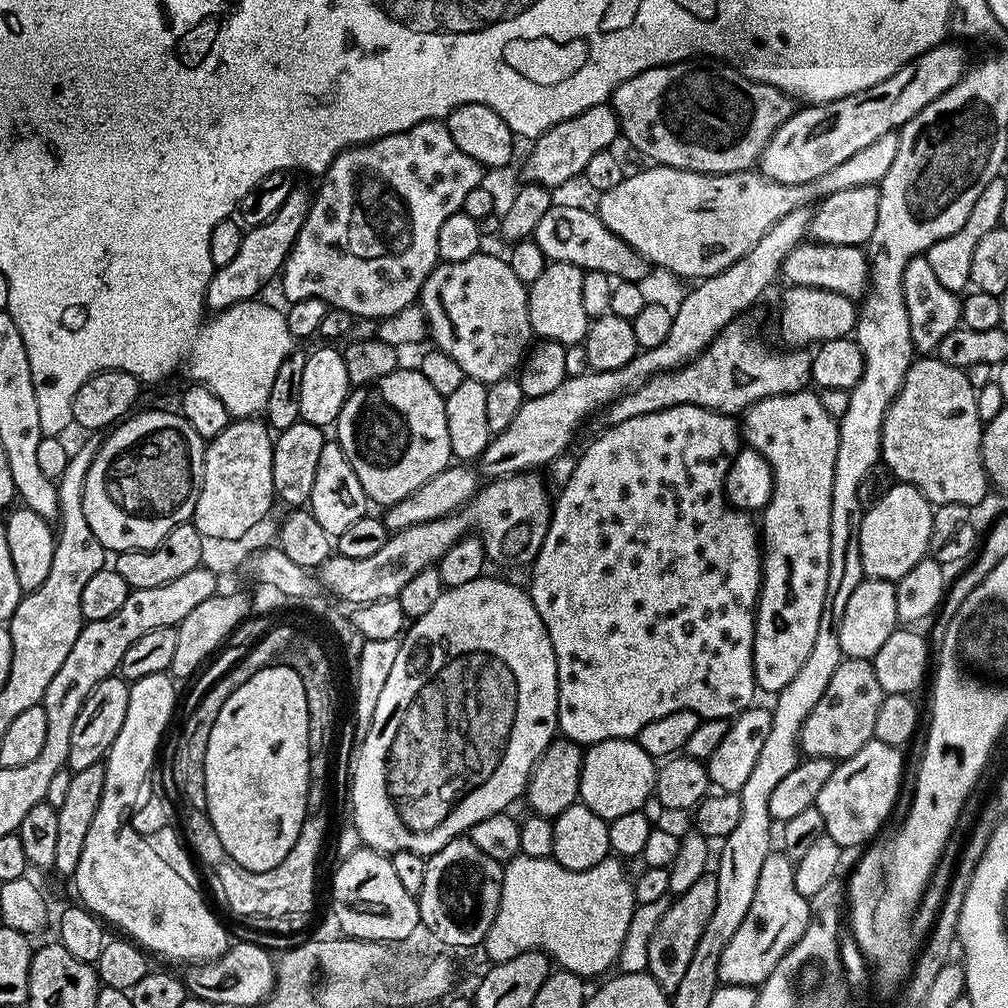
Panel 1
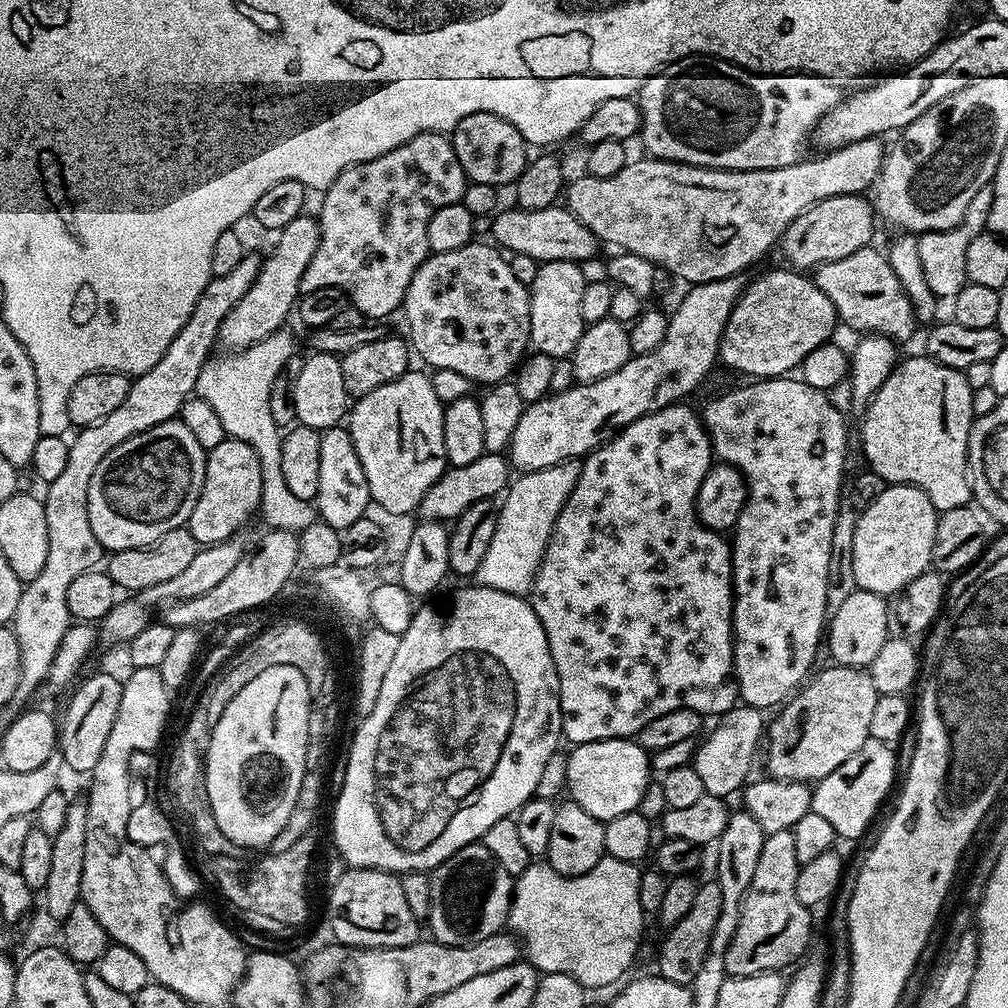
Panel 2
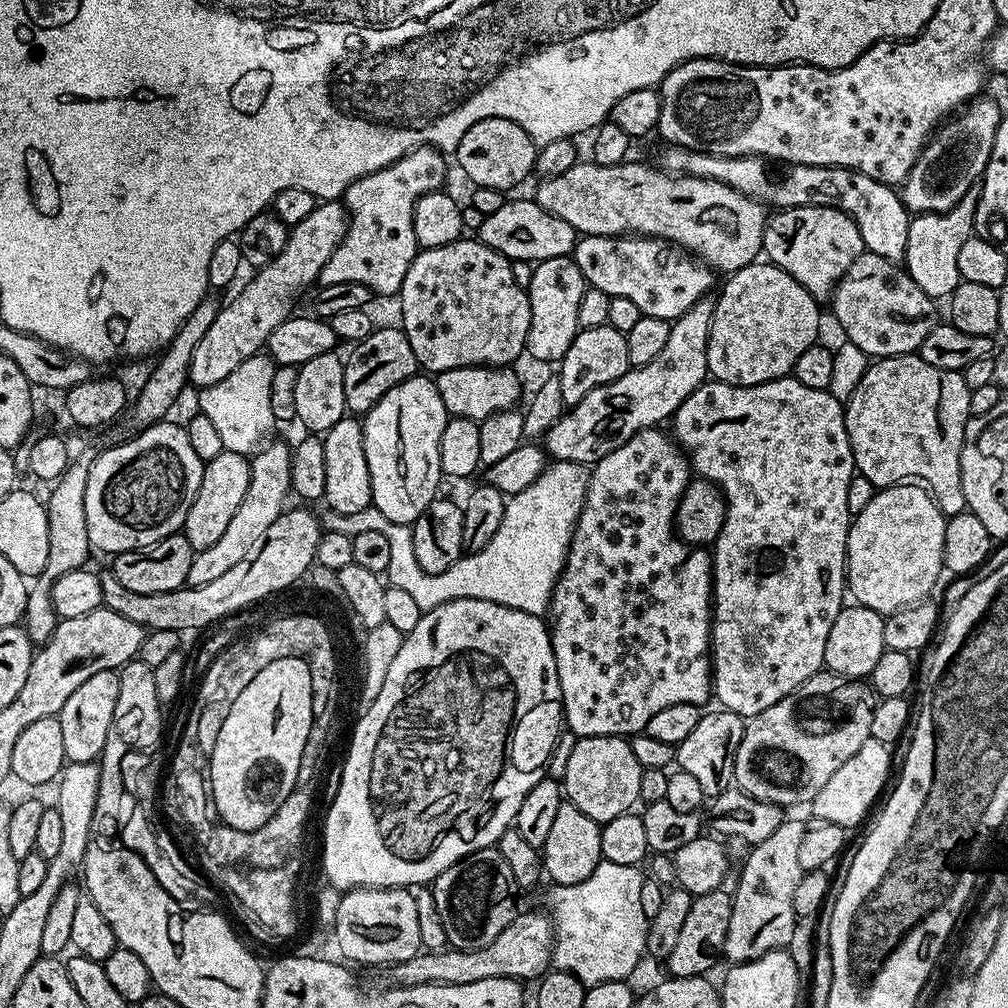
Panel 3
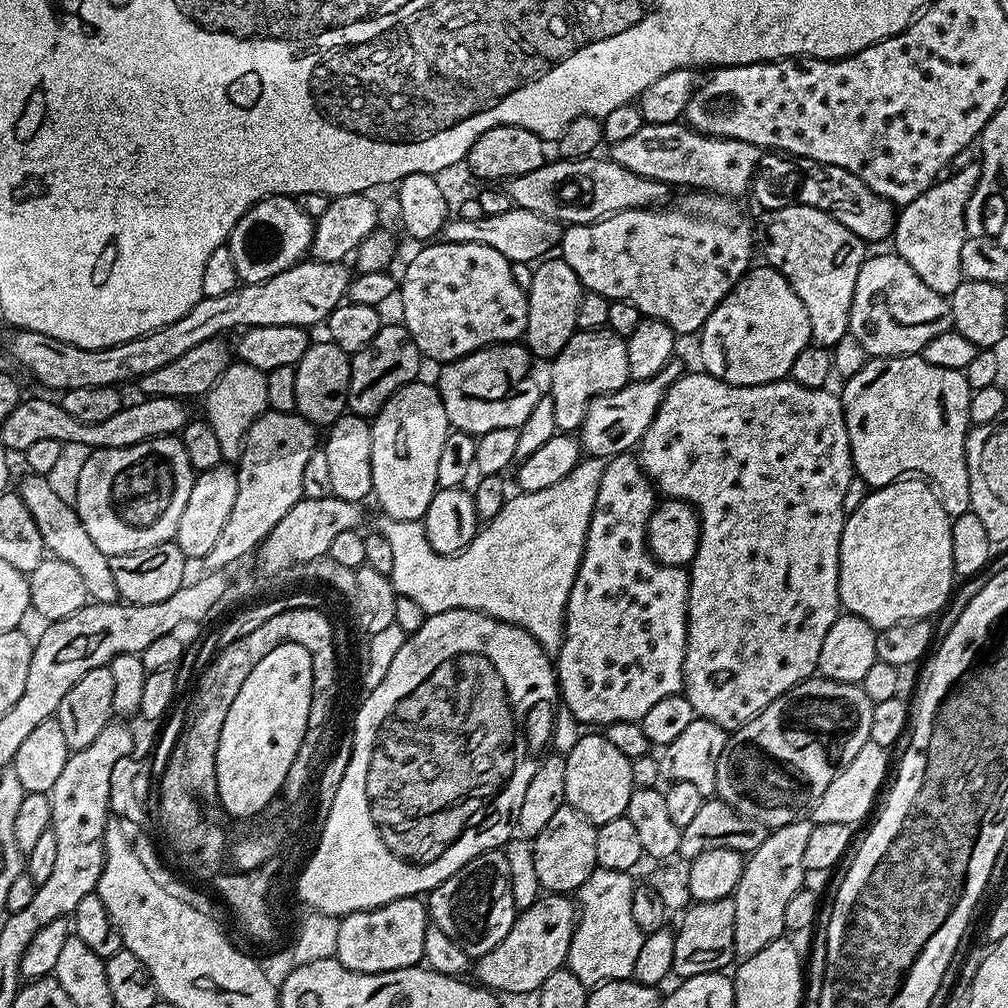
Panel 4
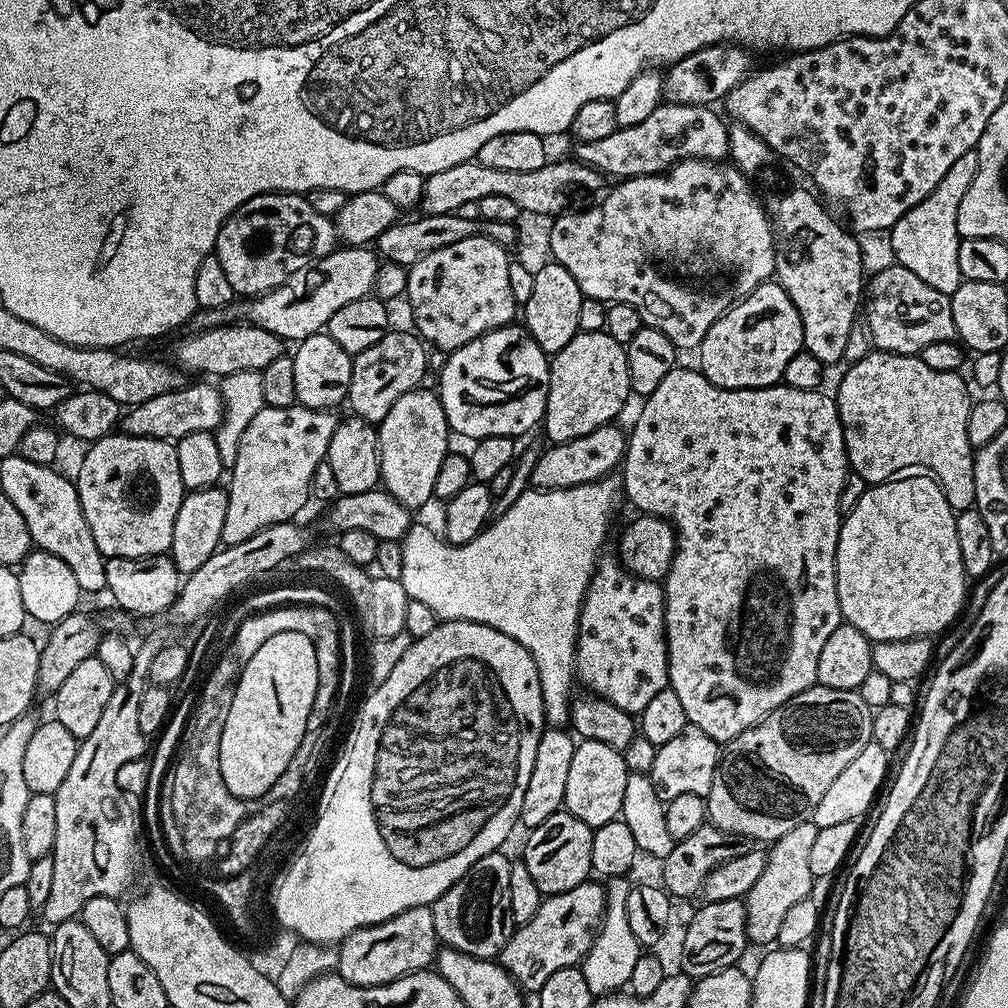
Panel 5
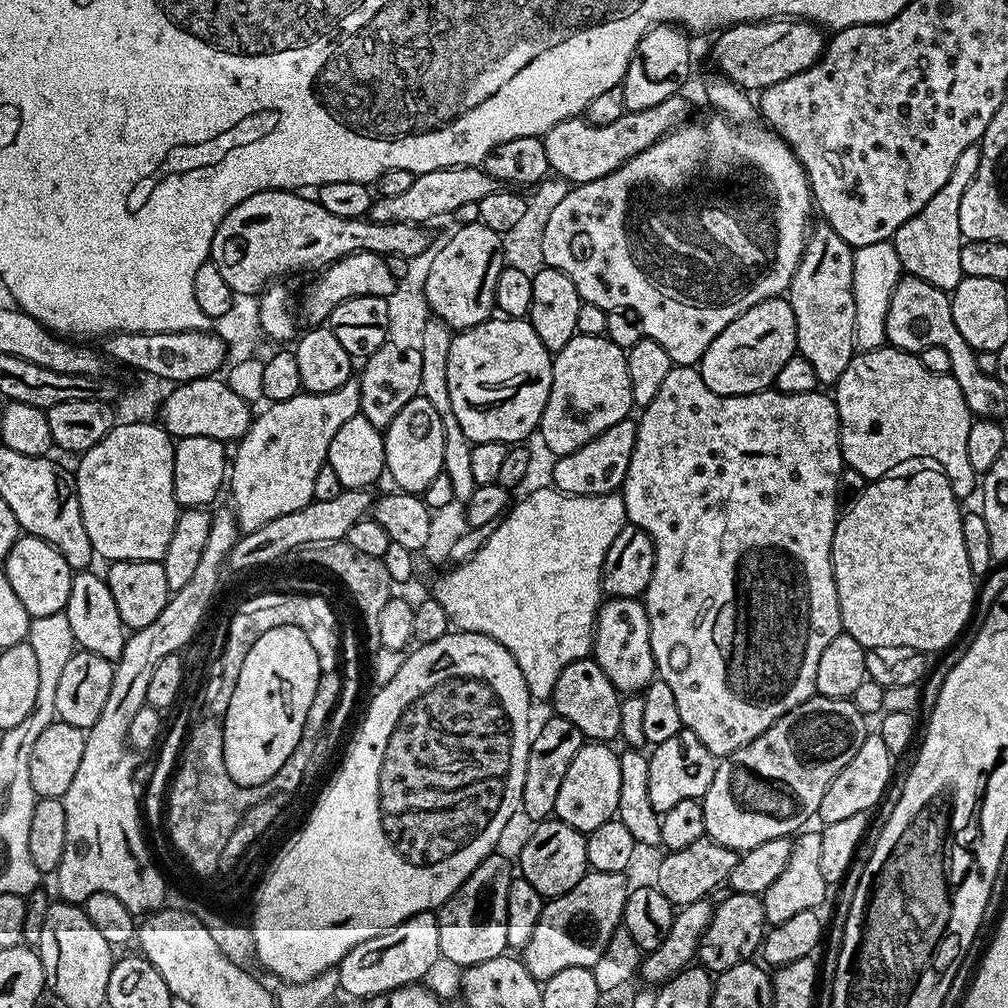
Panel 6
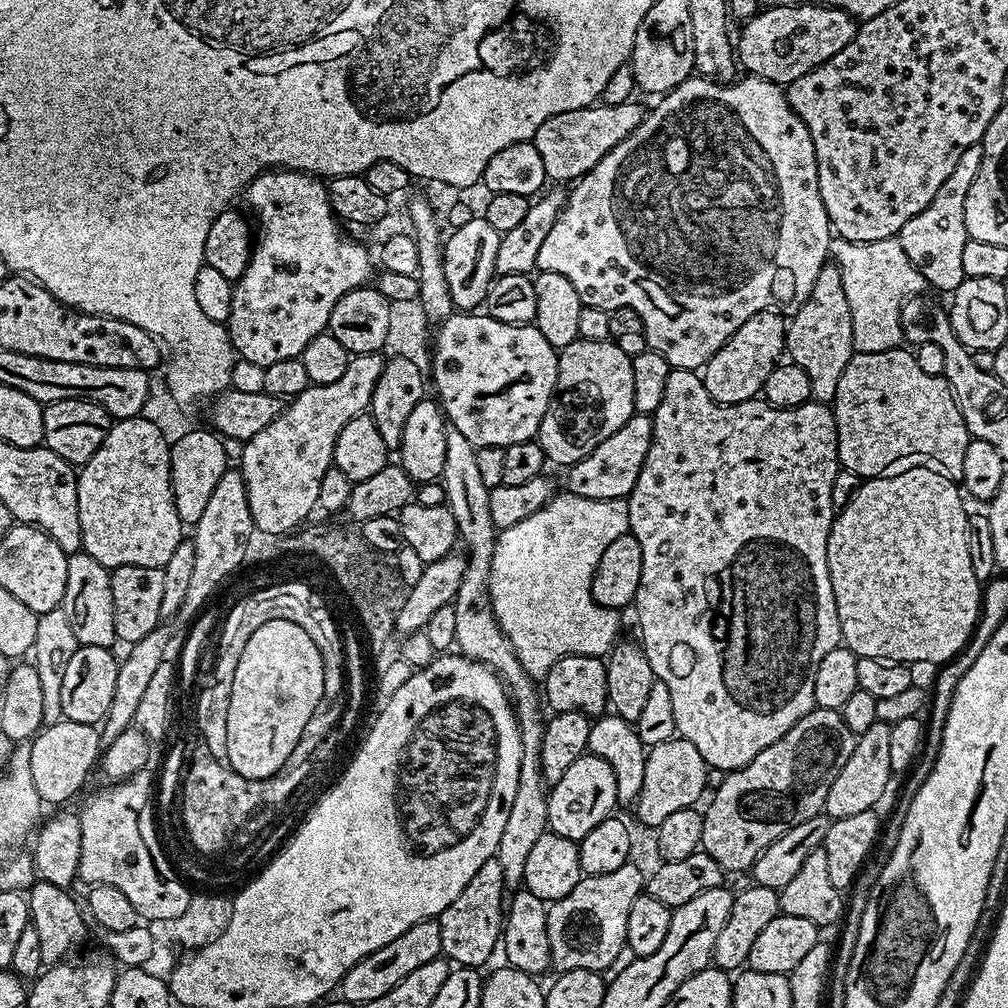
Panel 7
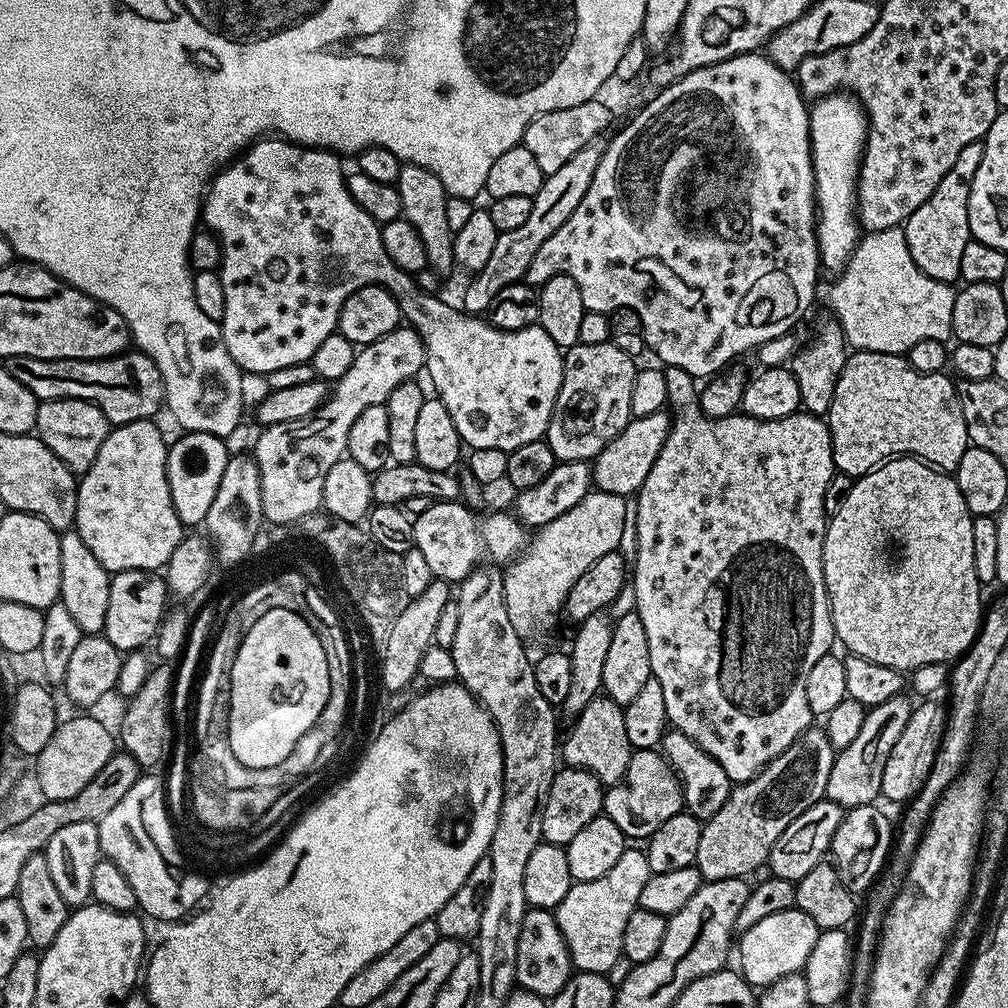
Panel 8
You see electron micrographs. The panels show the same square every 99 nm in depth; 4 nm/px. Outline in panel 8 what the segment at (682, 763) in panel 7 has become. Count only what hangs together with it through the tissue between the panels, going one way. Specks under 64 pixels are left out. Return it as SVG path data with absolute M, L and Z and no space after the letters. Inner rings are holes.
M638 748L633 751L626 774L617 784L611 785L605 791L602 812L610 818L610 822L614 822L614 826L618 826L618 830L622 830L622 834L629 841L644 842L654 834L654 830L658 830L658 826L662 826L662 822L674 818L674 814L678 814L683 808L684 791L680 788L680 777L664 757L663 751L654 748Z

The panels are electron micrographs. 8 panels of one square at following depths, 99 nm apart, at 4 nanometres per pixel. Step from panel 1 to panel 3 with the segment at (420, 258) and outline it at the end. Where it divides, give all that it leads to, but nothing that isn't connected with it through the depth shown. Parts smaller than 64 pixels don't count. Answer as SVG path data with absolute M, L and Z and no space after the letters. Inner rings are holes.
M429 146L416 148L398 158L390 166L382 170L374 170L374 174L366 174L358 178L342 197L342 203L348 210L348 232L342 238L338 250L330 256L330 262L322 266L318 280L323 286L334 286L342 282L359 282L377 296L395 296L399 293L402 282L406 278L406 270L410 270L410 262L414 262L418 245L414 238L414 208L418 198L431 192L439 192L445 187L444 175L448 172L445 153Z

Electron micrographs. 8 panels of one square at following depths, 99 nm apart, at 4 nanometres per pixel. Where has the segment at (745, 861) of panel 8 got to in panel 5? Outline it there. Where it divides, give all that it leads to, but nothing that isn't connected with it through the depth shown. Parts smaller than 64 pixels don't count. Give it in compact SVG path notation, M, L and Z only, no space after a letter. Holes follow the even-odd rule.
M817 683L813 684L811 688L802 690L802 694L790 698L782 706L775 708L767 718L759 720L752 728L748 728L742 734L738 734L723 745L720 761L714 774L714 782L710 786L710 794L706 798L708 802L708 820L714 826L718 826L730 834L738 834L752 842L777 840L782 838L782 834L788 833L789 830L794 830L794 826L811 820L818 802L822 802L823 796L826 795L826 790L830 790L830 785L834 783L834 778L838 778L838 774L842 774L842 770L846 770L846 766L850 766L850 762L854 762L854 758L858 758L858 754L862 754L862 750L866 745L872 743L873 711L873 708L866 706L866 702L862 702L860 693L856 690L834 690L830 686L822 686Z

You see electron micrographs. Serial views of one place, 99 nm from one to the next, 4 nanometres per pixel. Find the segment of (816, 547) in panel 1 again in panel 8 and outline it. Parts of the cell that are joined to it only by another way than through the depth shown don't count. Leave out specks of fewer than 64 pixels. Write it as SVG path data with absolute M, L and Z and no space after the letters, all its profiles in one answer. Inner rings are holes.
M664 368L668 383L668 404L680 404L672 416L672 429L654 462L646 482L642 482L634 497L636 509L636 559L630 570L630 583L636 595L635 612L642 618L646 642L650 646L652 679L662 685L668 723L675 731L686 734L726 774L733 785L744 784L754 778L778 754L782 754L807 728L813 727L814 717L810 702L806 702L806 677L818 658L833 651L836 631L832 625L832 607L828 605L828 591L824 585L824 535L829 517L824 511L827 487L834 475L832 463L832 435L827 423L819 416L798 411L786 418L759 420L753 416L733 414L712 420L700 412L698 396L686 389L694 384L693 377L681 368Z

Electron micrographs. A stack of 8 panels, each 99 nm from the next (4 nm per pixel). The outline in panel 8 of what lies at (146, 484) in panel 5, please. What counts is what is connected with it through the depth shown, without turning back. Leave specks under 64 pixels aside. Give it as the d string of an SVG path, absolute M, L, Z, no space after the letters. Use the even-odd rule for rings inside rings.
M152 420L115 425L94 466L79 477L74 531L109 572L160 570L186 535L170 498L169 441Z

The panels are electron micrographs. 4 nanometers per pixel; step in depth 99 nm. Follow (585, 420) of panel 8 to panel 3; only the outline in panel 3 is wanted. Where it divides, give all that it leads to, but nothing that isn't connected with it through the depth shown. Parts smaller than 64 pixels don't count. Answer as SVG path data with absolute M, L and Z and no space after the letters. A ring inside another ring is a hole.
M613 296L608 323L593 328L581 328L576 333L574 342L570 342L570 350L566 350L564 357L558 361L558 375L565 405L582 402L582 398L586 398L590 390L606 386L628 372L630 365L626 354L625 334L635 326L640 315L638 305L630 302L630 298Z

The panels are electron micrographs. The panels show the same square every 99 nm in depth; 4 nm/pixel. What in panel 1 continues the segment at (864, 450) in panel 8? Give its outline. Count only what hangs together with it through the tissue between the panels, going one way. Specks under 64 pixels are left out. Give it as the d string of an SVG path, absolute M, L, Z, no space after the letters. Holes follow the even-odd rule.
M916 358L902 382L902 390L898 390L882 422L880 454L883 466L892 472L897 481L913 484L933 506L965 504L975 509L990 489L984 459L980 457L982 421L976 405L976 393L977 389L970 386L965 369L946 366L946 362L935 358Z

